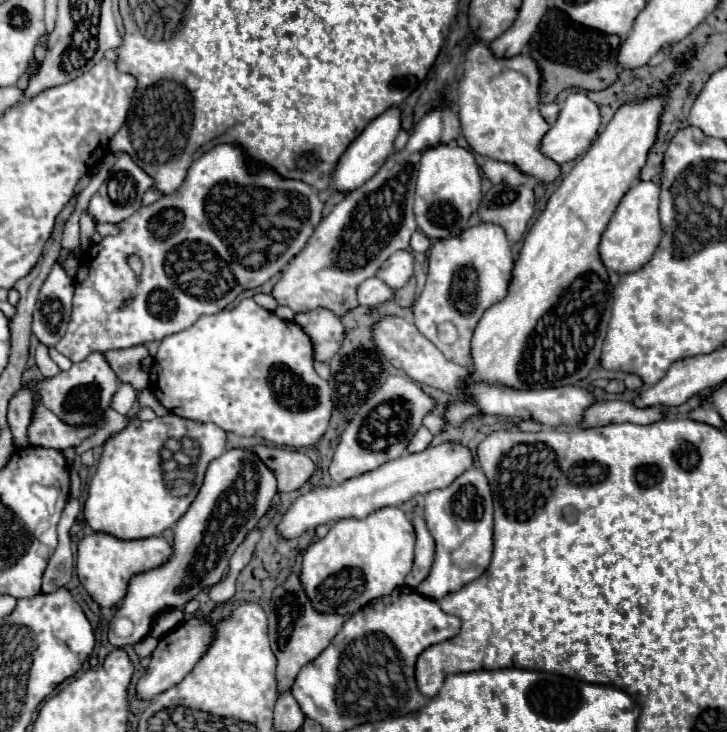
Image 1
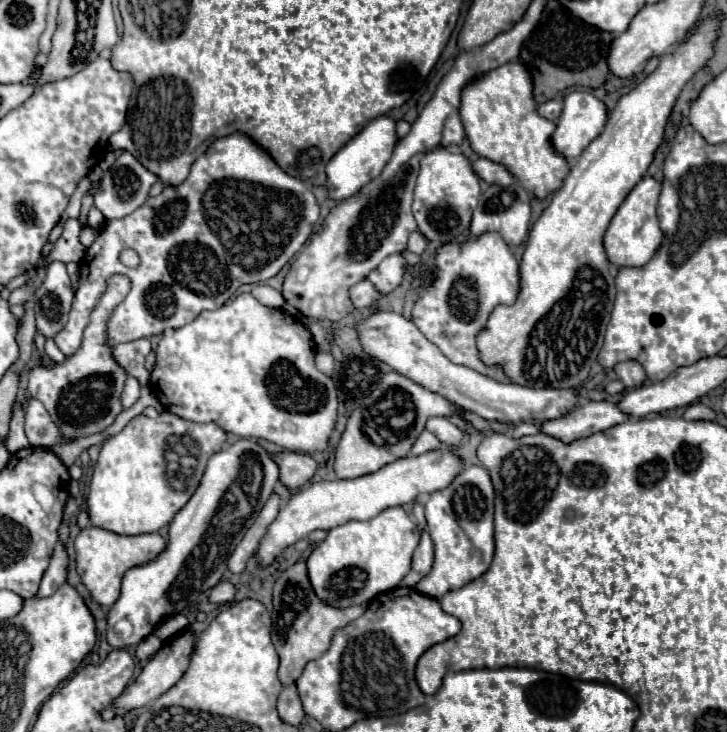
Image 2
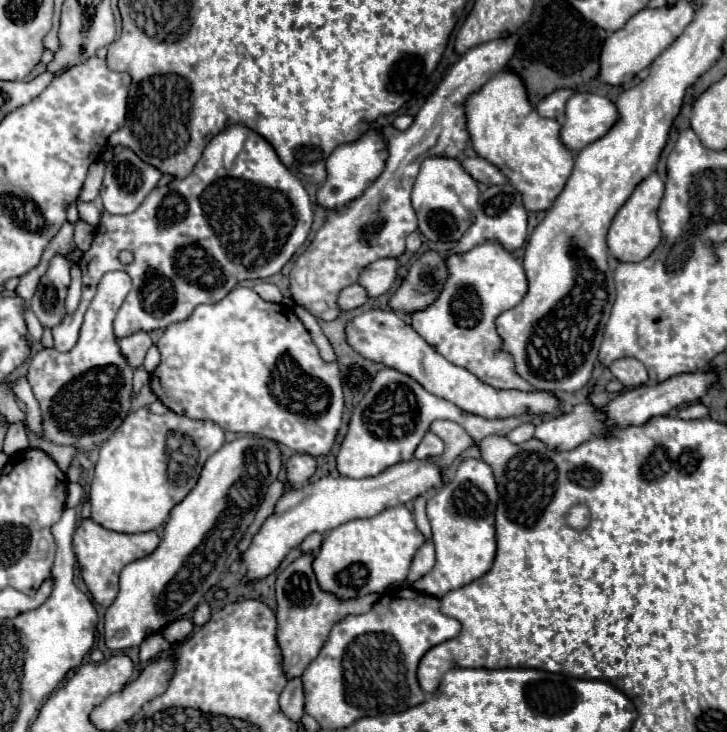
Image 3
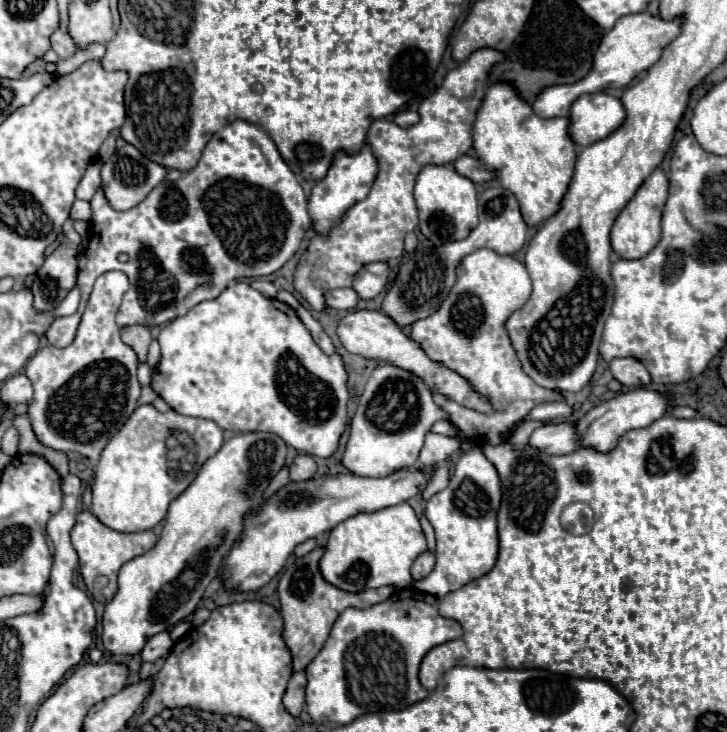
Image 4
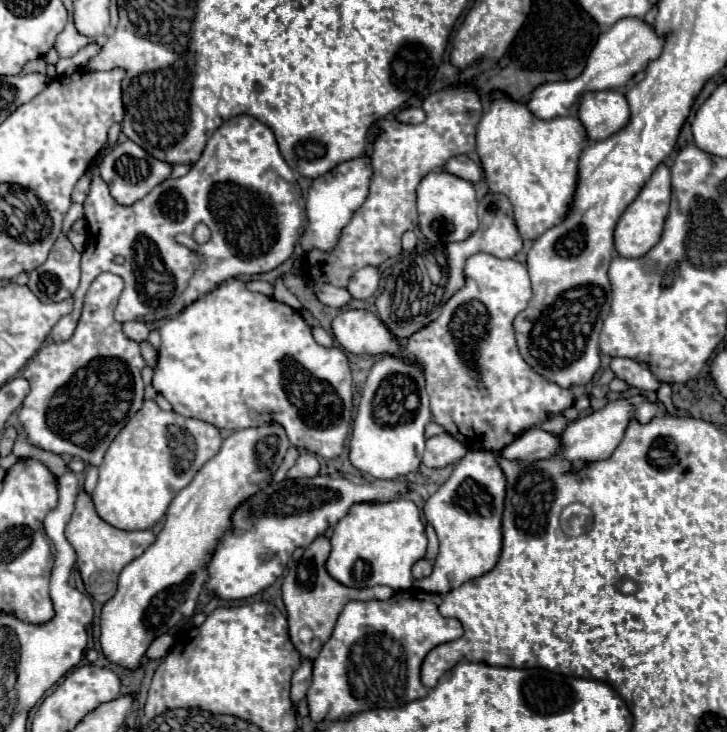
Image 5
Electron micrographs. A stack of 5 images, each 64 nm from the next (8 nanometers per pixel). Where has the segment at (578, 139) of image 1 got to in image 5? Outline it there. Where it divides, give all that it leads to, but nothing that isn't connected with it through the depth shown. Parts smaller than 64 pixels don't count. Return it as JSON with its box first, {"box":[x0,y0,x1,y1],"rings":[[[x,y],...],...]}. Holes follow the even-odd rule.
{"box":[578,90,630,140],"rings":[[[602,90],[602,92],[586,92],[578,118],[582,120],[590,140],[604,140],[618,130],[622,130],[630,120],[630,106],[622,92],[618,90]]]}

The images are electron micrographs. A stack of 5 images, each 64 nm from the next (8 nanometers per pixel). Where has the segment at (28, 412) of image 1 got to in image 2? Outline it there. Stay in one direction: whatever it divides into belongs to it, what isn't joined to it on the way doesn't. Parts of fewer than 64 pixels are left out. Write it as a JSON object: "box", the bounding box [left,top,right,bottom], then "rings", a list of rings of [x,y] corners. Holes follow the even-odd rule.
{"box":[6,404,30,454],"rings":[[[16,404],[14,408],[14,416],[12,416],[12,422],[10,422],[10,432],[8,432],[8,438],[6,438],[6,448],[10,454],[22,450],[22,448],[28,448],[30,442],[24,434],[24,410],[20,404]]]}

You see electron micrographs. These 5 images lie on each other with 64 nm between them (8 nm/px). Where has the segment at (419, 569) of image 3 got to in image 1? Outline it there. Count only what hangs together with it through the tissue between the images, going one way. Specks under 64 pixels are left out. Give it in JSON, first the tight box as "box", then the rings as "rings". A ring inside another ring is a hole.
{"box":[406,514,434,588],"rings":[[[414,514],[412,518],[414,530],[416,530],[416,550],[414,550],[414,566],[412,572],[406,576],[406,586],[416,588],[430,572],[434,562],[434,538],[428,532],[428,526],[420,514]]]}

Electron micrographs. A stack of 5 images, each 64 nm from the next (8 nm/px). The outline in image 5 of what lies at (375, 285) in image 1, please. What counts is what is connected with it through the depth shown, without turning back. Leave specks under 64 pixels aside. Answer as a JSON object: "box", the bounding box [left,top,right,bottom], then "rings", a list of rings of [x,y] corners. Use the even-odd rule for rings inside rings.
{"box":[312,282,352,308],"rings":[[[324,282],[322,284],[314,284],[312,290],[314,290],[316,298],[322,304],[332,306],[332,308],[342,308],[342,306],[346,306],[352,300],[352,296],[350,296],[350,292],[346,288],[336,288],[336,286],[330,286],[330,284],[324,284]]]}

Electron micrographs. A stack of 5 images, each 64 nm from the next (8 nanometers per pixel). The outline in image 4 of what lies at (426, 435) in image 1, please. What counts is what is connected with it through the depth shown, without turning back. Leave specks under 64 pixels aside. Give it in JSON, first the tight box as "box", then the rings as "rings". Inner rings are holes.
{"box":[420,432,462,468],"rings":[[[428,432],[426,444],[424,444],[422,452],[420,452],[420,462],[430,468],[430,466],[436,466],[440,462],[446,462],[450,456],[454,456],[458,452],[462,452],[458,438]]]}

